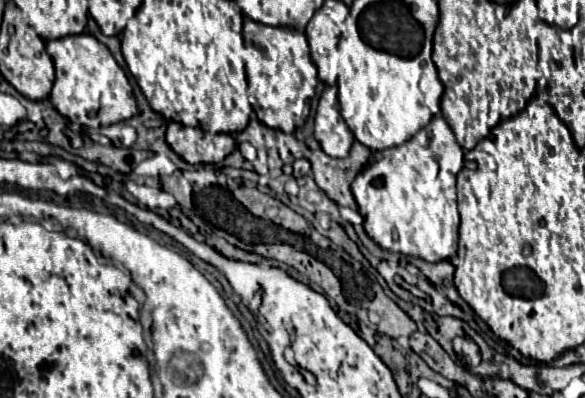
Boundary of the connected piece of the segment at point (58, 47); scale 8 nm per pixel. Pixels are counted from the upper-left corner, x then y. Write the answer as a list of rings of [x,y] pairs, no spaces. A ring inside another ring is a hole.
[[[76,34],[50,40],[46,42],[46,52],[54,60],[56,68],[56,82],[50,92],[50,102],[64,118],[80,126],[100,128],[130,120],[136,114],[136,100],[124,70],[94,36]]]

